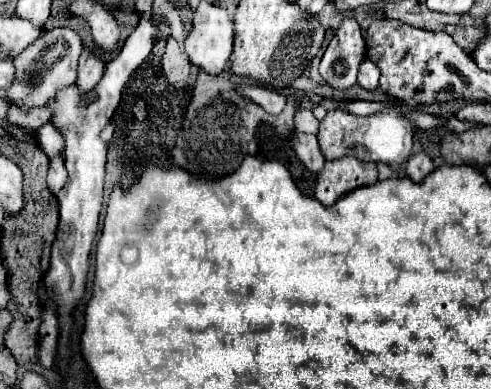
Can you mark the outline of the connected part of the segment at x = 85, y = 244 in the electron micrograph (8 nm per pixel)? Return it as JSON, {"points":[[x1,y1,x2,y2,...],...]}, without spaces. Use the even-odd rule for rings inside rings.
{"points":[[142,18,138,28,126,38,122,50,106,64,102,80,90,90,84,92,78,88,78,84,70,84,70,88,62,88,54,100,50,100,46,106,52,110,50,124,62,134,64,138,64,160,68,170,68,182,66,186,56,194,58,208,60,208,60,224,56,230,56,240,52,244,52,258,50,268,44,278,44,286,56,290,56,304,58,304,58,316,60,316,60,348,58,348,58,364,62,364,62,358,70,354,68,350,68,330,70,330,70,318,68,314,76,306,76,302,84,296,84,284,86,284,86,272,88,272,88,256,92,250,92,242,98,228,98,216,102,208,102,186,104,186,104,172,106,172,106,156,108,156,108,142,100,138,100,132,110,124,110,118,114,110,118,108,122,100,122,88,128,82,128,78,134,74,134,70,146,60,146,56,152,50,156,38,156,28,150,18],[94,94,94,100,84,100]]}

